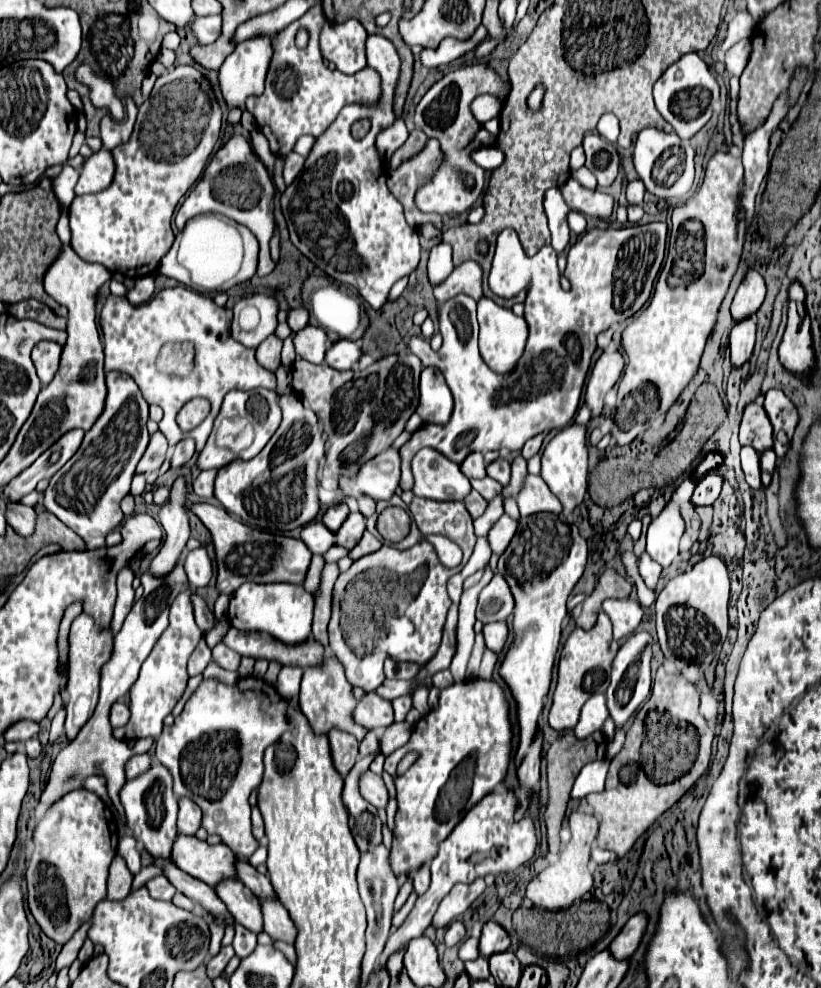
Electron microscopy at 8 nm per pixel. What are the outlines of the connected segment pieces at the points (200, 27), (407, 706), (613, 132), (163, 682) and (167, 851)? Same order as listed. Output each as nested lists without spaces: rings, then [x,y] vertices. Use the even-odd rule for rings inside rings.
[[[219,15],[195,17],[191,29],[193,29],[199,43],[203,43],[203,45],[215,43],[219,39],[219,35],[221,35],[221,17]]]
[[[397,697],[393,699],[393,709],[395,709],[395,721],[405,721],[407,713],[411,711],[411,697]]]
[[[603,115],[601,121],[599,121],[599,125],[597,125],[597,131],[607,141],[615,143],[617,135],[619,135],[619,121],[617,121],[617,117],[615,115]]]
[[[185,589],[183,593],[177,595],[177,599],[171,605],[171,615],[169,615],[169,627],[153,647],[153,653],[145,659],[139,679],[133,683],[131,689],[131,719],[125,729],[115,729],[115,737],[121,741],[135,741],[135,739],[145,739],[153,737],[157,739],[163,731],[163,719],[173,713],[173,707],[181,699],[185,687],[187,687],[187,661],[191,653],[195,651],[203,631],[195,623],[193,615],[193,601],[191,601],[193,589]]]
[[[153,759],[153,769],[149,773],[143,773],[141,777],[127,781],[121,789],[121,803],[127,813],[127,827],[155,859],[171,859],[171,849],[177,839],[177,797],[173,795],[173,779],[169,777],[169,771]]]

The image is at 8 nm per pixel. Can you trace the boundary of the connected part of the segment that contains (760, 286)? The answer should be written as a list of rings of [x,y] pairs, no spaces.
[[[749,271],[745,275],[745,279],[741,281],[733,305],[731,305],[731,317],[735,323],[749,319],[751,315],[755,315],[761,309],[761,303],[765,299],[765,283],[763,277],[757,271]]]

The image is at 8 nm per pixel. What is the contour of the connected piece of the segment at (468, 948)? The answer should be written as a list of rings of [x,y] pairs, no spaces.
[[[473,937],[465,939],[459,947],[459,959],[461,961],[473,961],[477,957],[479,957],[479,939],[473,939]]]

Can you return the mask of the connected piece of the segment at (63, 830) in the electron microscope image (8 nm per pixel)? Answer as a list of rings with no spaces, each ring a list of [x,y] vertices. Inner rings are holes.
[[[77,789],[67,793],[61,801],[51,805],[33,833],[33,851],[27,861],[27,905],[41,931],[55,943],[67,943],[73,933],[91,919],[93,909],[107,895],[107,869],[115,859],[117,849],[117,823],[107,805],[91,791]]]

